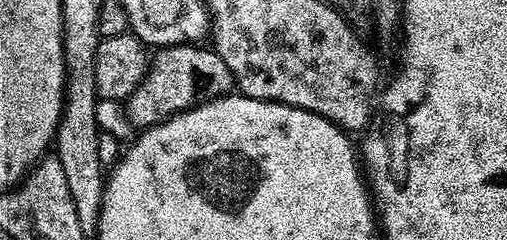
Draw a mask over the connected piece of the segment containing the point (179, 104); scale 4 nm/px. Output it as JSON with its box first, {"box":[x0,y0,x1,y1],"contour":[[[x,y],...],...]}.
{"box":[125,43,233,128],"contour":[[[182,43],[176,47],[161,47],[154,52],[147,68],[147,76],[139,82],[137,89],[126,96],[125,110],[132,128],[155,127],[190,107],[208,103],[210,99],[222,99],[233,87],[233,76],[229,65],[207,45]]]}

